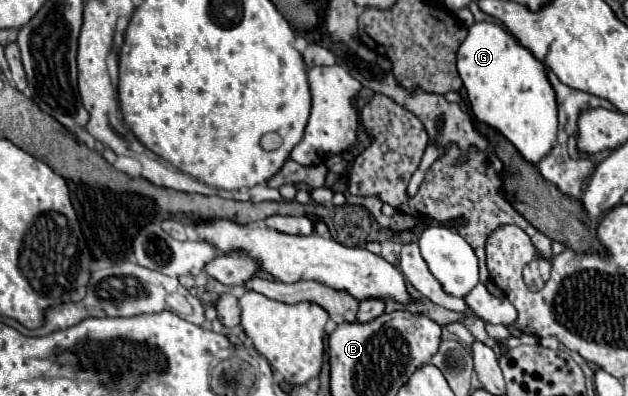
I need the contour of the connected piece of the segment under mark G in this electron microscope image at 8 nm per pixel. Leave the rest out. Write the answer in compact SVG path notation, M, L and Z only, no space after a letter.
M475 22L457 50L457 72L475 118L499 130L525 160L537 164L557 138L557 98L545 64L495 22Z

